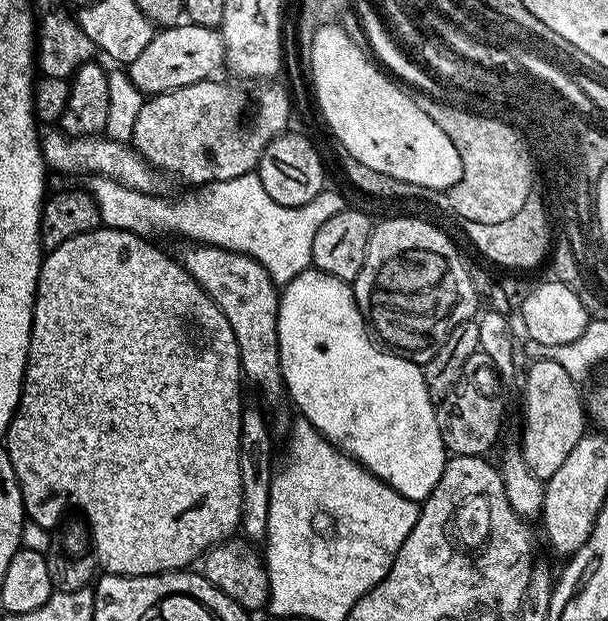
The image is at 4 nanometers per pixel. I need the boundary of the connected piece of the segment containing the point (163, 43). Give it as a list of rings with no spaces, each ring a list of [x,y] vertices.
[[[181,21],[175,27],[165,27],[157,30],[153,34],[150,45],[146,45],[146,49],[142,49],[142,53],[138,53],[138,57],[134,57],[134,61],[127,64],[128,79],[140,91],[145,91],[145,96],[151,97],[160,95],[163,91],[173,91],[174,89],[182,89],[186,85],[194,85],[203,79],[213,78],[217,74],[219,67],[223,68],[226,63],[226,52],[224,50],[223,34],[215,27],[203,27],[202,25],[194,25],[187,21]]]

